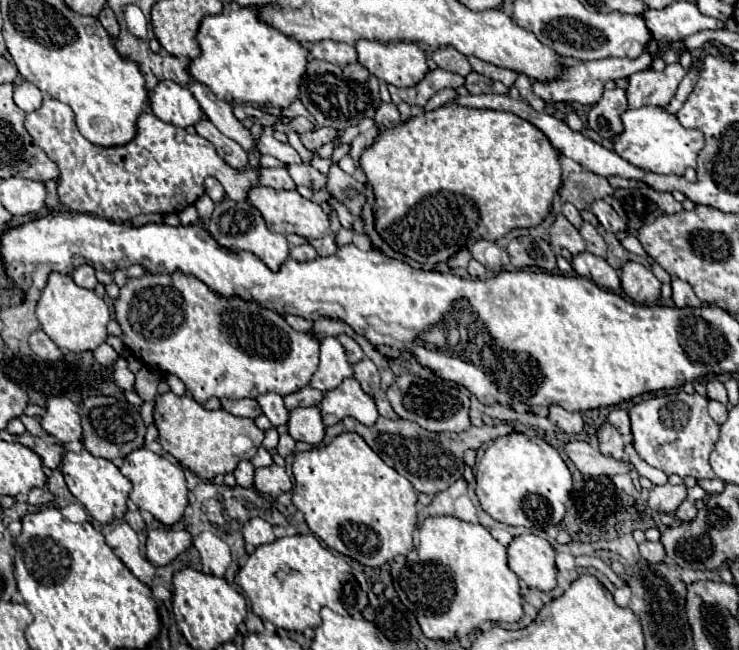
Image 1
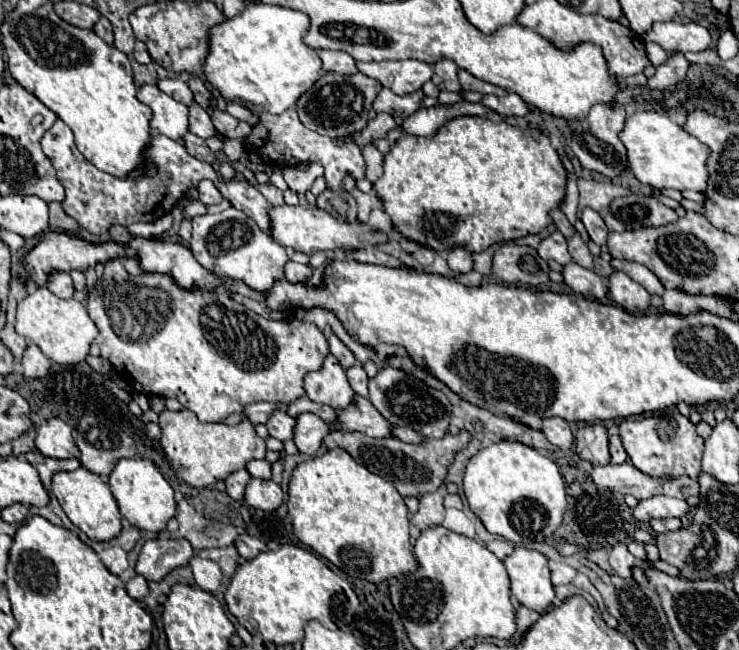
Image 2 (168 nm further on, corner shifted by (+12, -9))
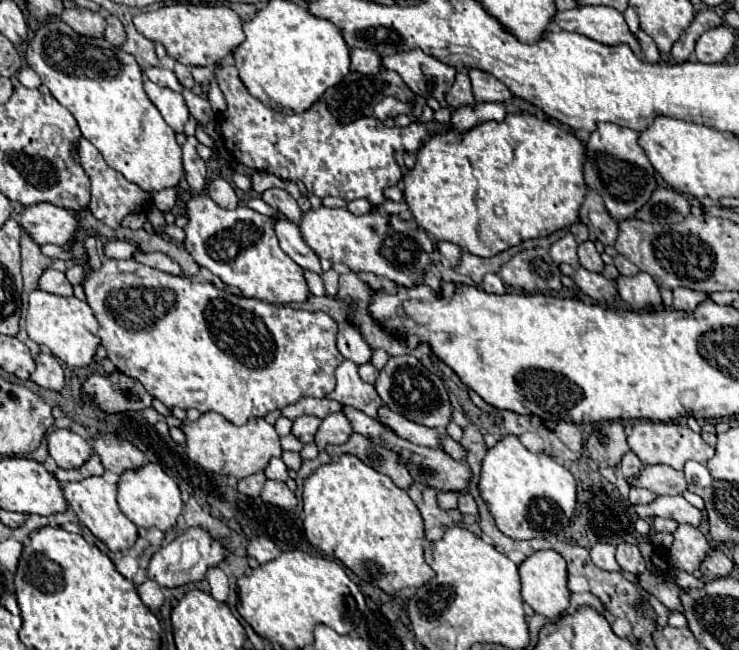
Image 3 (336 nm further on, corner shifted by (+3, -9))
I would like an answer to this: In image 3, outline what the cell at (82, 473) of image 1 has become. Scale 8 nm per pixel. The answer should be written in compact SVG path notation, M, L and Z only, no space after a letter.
M87 477L77 483L63 483L63 493L79 521L101 539L111 551L127 551L137 541L137 527L121 513L117 505L117 485L107 483L103 477Z

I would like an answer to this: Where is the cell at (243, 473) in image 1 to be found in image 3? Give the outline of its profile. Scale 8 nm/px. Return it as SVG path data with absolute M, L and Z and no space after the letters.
M259 471L259 473L253 473L253 475L249 475L249 477L239 479L237 489L239 489L241 493L245 493L247 497L259 497L259 493L261 493L261 489L263 489L265 481L267 481L265 473L263 473L263 471Z

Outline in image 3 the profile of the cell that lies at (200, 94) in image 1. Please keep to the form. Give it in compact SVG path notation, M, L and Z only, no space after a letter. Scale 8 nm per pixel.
M149 67L149 69L143 71L143 75L145 75L149 81L153 81L153 83L157 83L157 85L161 85L161 87L169 87L169 89L173 89L173 91L181 91L181 89L183 89L183 85L177 81L175 73L169 71L169 69Z

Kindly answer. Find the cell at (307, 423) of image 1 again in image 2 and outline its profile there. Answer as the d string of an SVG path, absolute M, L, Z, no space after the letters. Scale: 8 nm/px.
M302 413L296 417L294 443L296 443L300 453L314 455L320 449L322 439L328 433L330 433L330 427L320 417L316 417L314 413Z

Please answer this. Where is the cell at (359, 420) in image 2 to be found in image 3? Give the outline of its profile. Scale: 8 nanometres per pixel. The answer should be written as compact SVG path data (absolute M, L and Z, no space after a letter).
M381 407L379 409L379 421L389 425L399 437L421 445L421 447L431 447L431 449L441 449L441 431L435 427L425 427L419 423L413 423L409 419L405 419L399 413L393 413L389 407Z

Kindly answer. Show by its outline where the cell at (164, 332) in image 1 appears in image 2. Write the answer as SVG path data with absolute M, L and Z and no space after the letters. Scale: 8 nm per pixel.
M110 261L106 263L104 267L104 277L98 281L96 289L88 293L88 315L90 319L96 323L100 335L96 337L96 343L100 345L100 355L104 359L108 359L118 377L124 379L128 385L132 385L132 389L136 389L138 393L146 393L146 395L160 395L160 397L176 397L182 407L190 409L194 415L198 415L200 421L208 421L208 423L218 423L220 419L232 415L232 413L238 413L244 405L248 403L256 403L256 401L270 401L270 403L292 403L296 401L298 397L304 395L304 387L302 387L302 379L308 371L316 371L320 369L322 365L322 359L328 355L328 343L322 335L322 331L312 325L312 323L306 323L306 321L290 321L290 323L284 323L284 321L270 321L270 319L264 319L260 315L256 315L254 311L248 311L244 305L236 303L234 299L230 299L230 295L226 291L214 291L214 293L208 293L208 291L188 291L188 289L182 289L180 285L176 285L176 281L172 281L172 277L168 275L160 275L160 273L140 273L136 277L128 275L124 265L120 261Z

